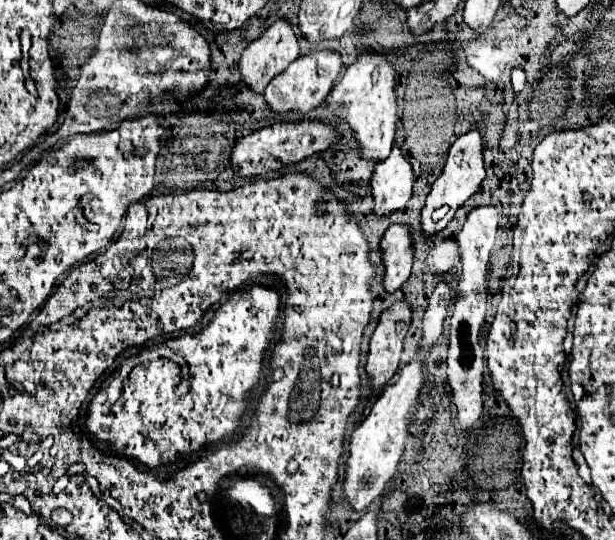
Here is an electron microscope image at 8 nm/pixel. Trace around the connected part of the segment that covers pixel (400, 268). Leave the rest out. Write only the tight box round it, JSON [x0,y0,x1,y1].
[381,224,413,294]

